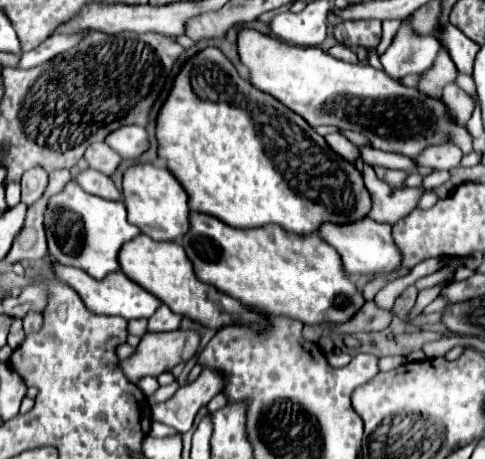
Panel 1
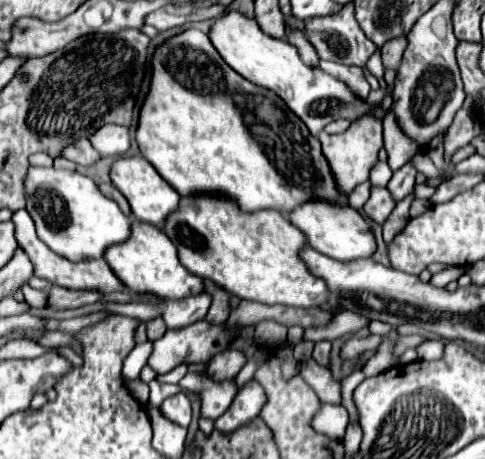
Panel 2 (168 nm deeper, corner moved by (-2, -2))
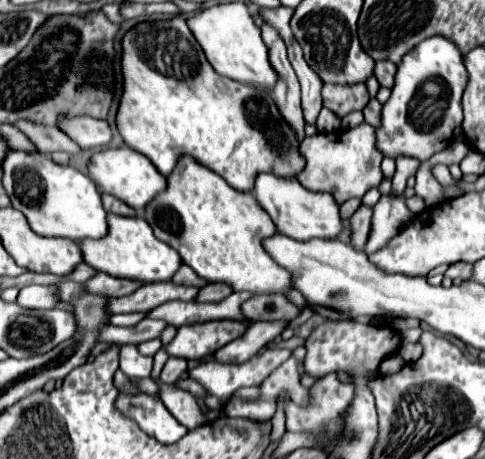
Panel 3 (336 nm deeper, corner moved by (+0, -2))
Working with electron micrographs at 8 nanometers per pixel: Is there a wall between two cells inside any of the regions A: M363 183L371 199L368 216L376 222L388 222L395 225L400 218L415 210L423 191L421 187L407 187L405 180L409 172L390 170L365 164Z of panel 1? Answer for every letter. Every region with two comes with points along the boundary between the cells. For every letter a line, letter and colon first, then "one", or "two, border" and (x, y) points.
A: two, border (375, 169), (375, 175), (385, 183), (399, 188), (406, 186)

